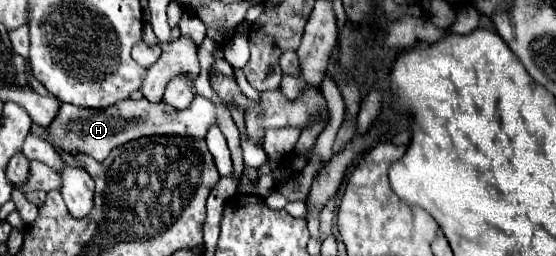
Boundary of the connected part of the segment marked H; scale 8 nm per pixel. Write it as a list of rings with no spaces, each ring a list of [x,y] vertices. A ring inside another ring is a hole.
[[[196,96],[194,102],[186,110],[176,110],[166,102],[148,102],[142,100],[124,100],[116,102],[104,110],[84,110],[72,104],[62,104],[60,114],[48,126],[52,140],[62,146],[64,152],[84,152],[98,162],[102,162],[116,146],[122,146],[140,136],[190,136],[204,140],[208,128],[218,124],[218,108],[212,100],[204,96]]]

